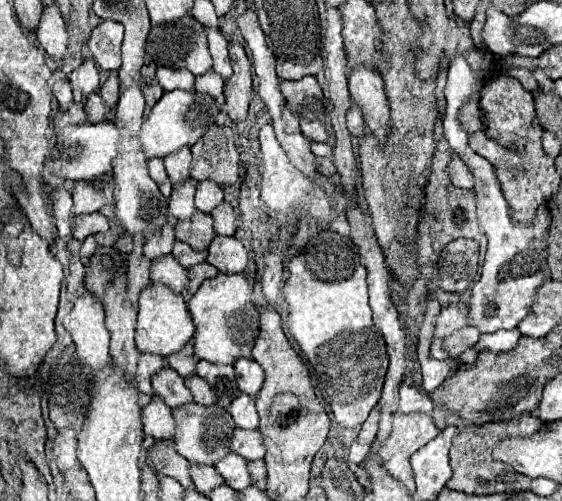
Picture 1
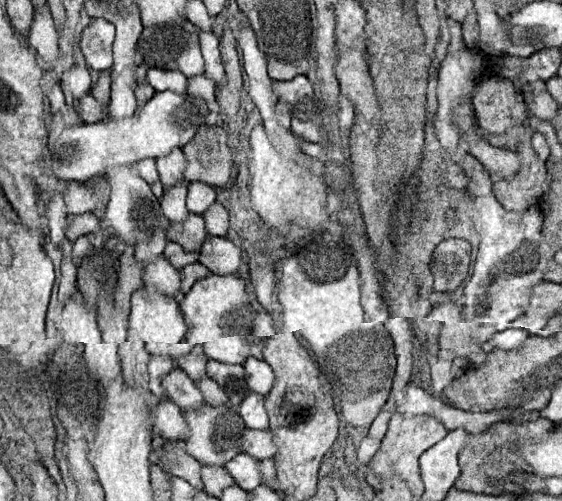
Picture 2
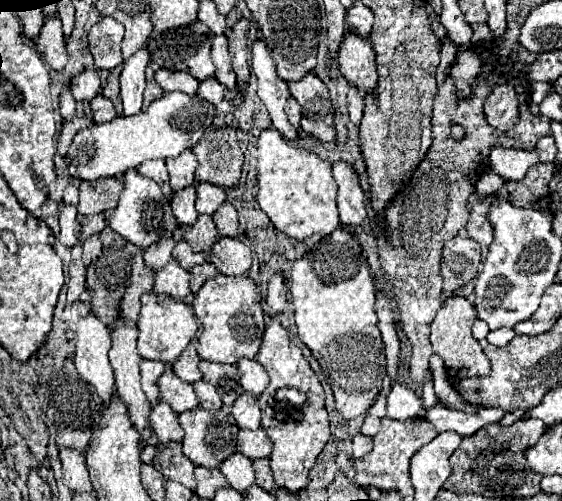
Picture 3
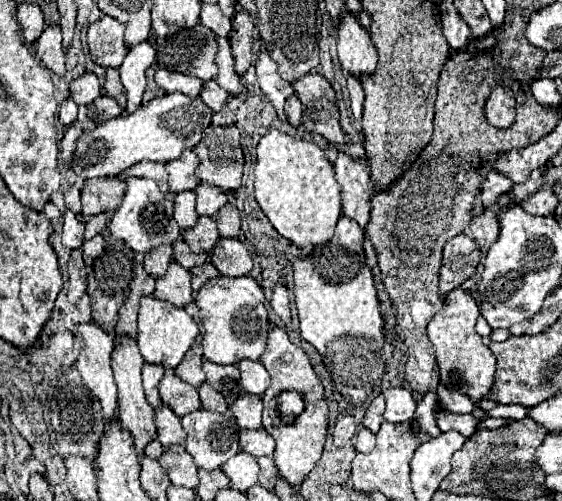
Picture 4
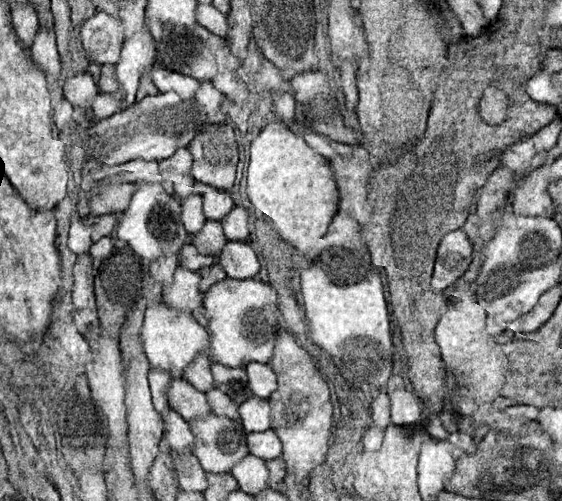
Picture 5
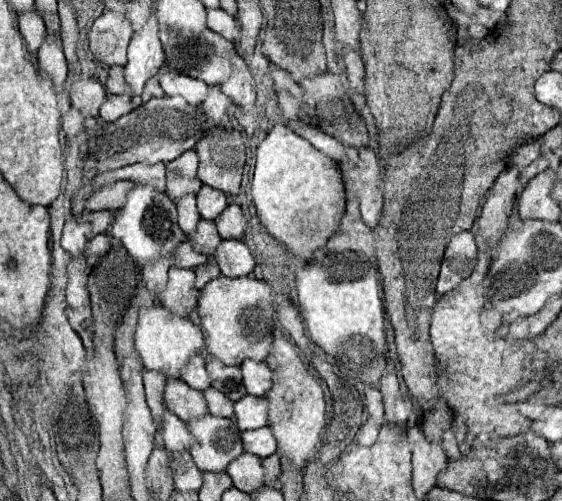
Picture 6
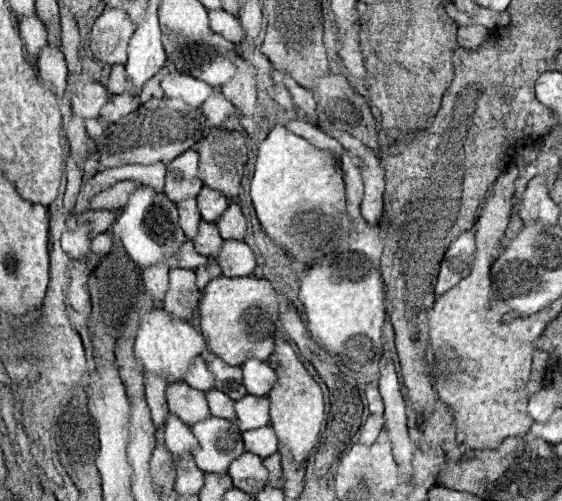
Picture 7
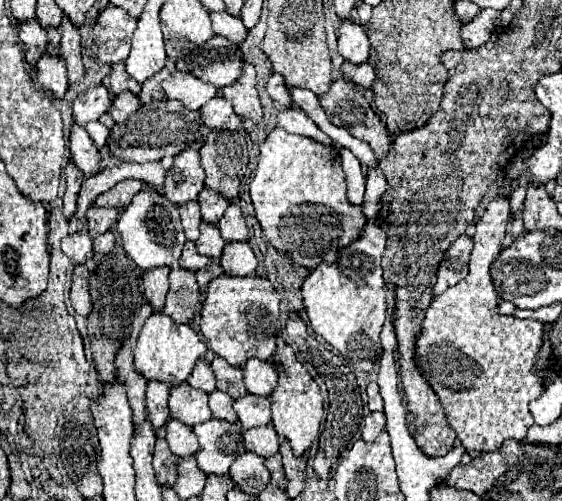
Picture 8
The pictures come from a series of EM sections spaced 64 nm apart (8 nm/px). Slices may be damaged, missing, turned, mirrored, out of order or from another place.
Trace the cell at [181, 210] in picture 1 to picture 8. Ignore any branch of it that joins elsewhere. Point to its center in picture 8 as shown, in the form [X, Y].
[190, 213]

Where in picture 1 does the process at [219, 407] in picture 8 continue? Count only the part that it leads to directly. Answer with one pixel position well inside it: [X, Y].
[200, 390]

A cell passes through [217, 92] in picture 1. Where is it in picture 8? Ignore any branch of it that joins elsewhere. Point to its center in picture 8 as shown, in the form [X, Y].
[217, 112]

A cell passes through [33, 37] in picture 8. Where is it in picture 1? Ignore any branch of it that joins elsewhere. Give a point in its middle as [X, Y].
[28, 5]

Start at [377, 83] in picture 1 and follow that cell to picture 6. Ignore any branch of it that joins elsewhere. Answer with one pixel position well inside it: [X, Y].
[348, 18]

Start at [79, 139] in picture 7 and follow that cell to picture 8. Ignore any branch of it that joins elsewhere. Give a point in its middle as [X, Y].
[87, 158]

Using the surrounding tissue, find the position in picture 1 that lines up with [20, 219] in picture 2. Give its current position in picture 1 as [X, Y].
[29, 219]

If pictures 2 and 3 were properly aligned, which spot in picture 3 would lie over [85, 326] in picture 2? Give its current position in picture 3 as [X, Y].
[94, 326]

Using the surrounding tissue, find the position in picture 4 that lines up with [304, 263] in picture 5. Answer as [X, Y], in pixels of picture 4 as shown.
[298, 261]

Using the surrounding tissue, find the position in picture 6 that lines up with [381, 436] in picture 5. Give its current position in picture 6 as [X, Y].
[375, 434]

